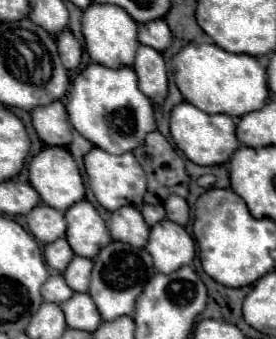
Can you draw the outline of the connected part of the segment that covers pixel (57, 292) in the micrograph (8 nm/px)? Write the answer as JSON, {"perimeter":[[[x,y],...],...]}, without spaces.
{"perimeter":[[[53,275],[53,277],[49,277],[49,279],[45,281],[45,285],[41,287],[41,295],[43,295],[45,301],[61,305],[61,303],[65,303],[65,301],[73,295],[73,291],[71,291],[69,285],[65,283],[63,275]]]}

